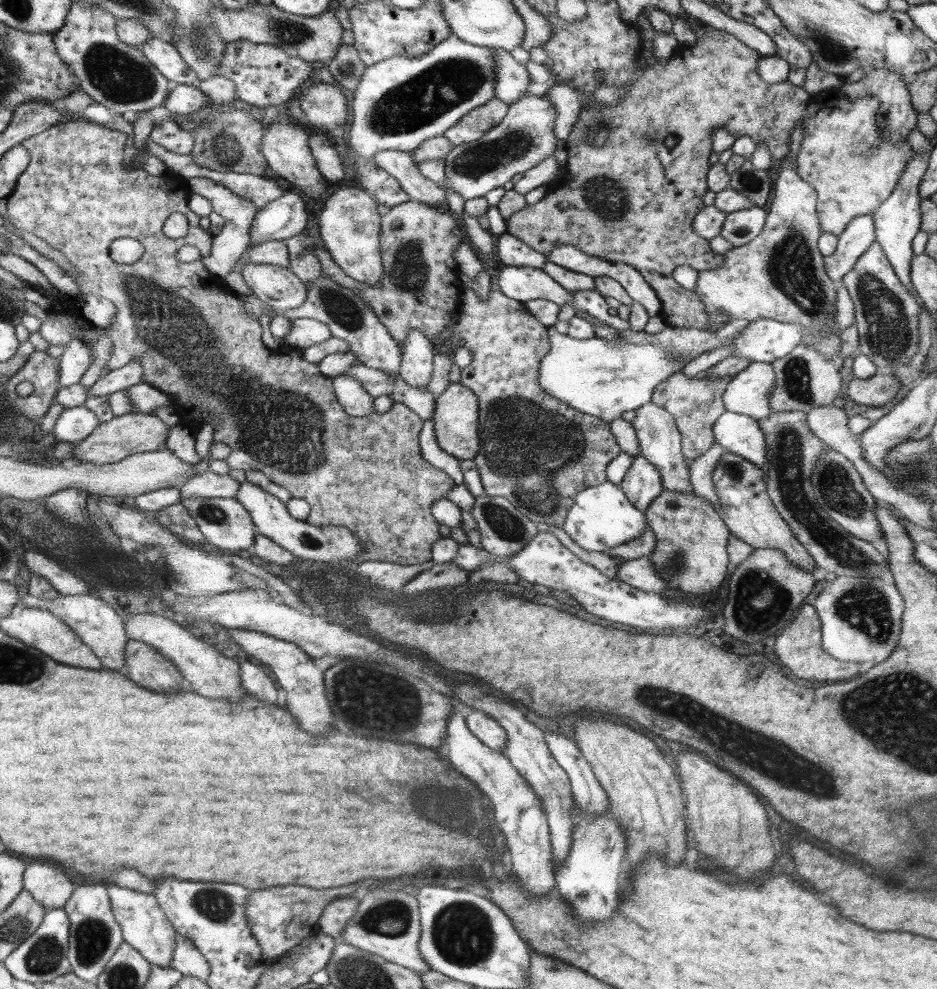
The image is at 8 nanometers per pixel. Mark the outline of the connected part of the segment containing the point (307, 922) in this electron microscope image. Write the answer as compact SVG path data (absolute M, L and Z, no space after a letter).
M352 883L343 887L315 889L307 886L276 886L264 890L251 891L247 900L247 923L250 932L262 948L269 961L275 961L286 952L298 947L306 937L317 930L318 919L328 906L339 896L352 897L359 884Z

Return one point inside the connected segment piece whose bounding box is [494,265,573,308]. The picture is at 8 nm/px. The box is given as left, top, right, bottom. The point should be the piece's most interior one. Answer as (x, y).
(522, 283)

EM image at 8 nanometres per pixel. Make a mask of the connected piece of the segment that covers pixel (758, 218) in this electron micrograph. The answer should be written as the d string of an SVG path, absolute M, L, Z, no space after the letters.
M746 206L727 214L721 235L734 247L744 246L759 235L766 219L767 213L762 207Z

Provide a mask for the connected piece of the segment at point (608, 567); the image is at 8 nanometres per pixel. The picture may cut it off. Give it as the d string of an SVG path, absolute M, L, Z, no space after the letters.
M551 525L550 533L555 535L562 545L566 546L583 562L592 565L592 567L595 567L600 573L608 576L610 579L619 579L617 578L618 565L608 554L605 554L605 552L588 552L588 550L584 550L584 548L576 544L576 542L566 534L563 527Z

